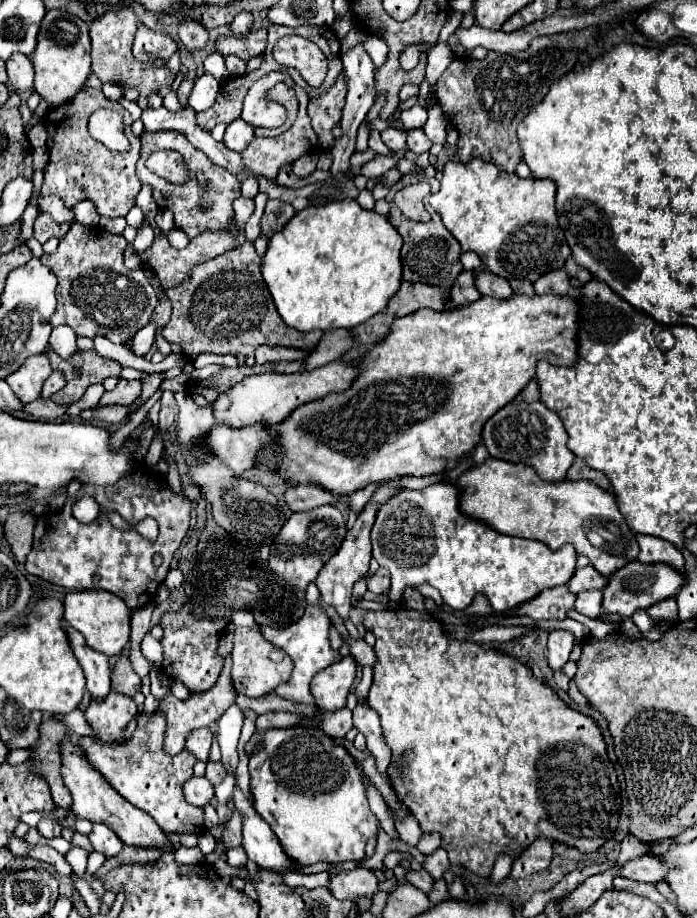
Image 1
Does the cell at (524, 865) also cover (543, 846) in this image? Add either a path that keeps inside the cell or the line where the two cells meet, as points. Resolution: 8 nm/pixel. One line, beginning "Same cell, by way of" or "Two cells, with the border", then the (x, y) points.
Same cell, by way of (532, 856)

